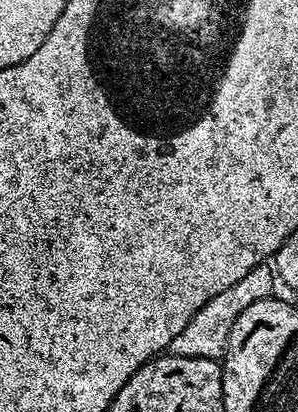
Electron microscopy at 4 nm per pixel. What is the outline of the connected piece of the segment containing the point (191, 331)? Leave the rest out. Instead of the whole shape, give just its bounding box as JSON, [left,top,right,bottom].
[168,263,276,361]

